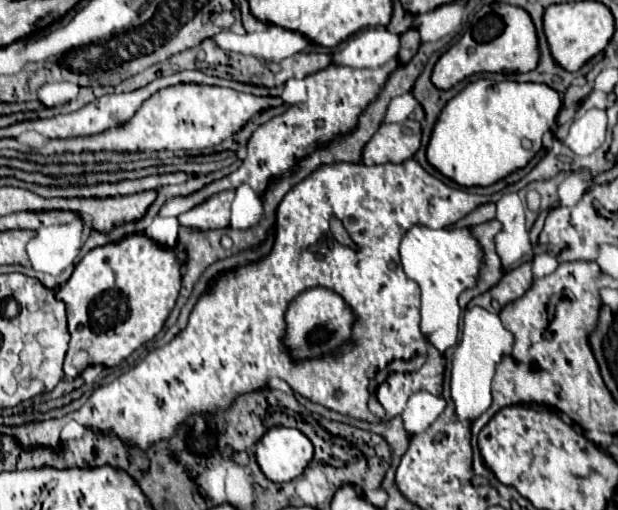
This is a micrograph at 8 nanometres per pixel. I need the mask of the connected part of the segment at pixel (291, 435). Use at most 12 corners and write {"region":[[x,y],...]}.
{"region":[[273,426],[255,444],[271,482],[297,478],[313,444],[295,428]]}

